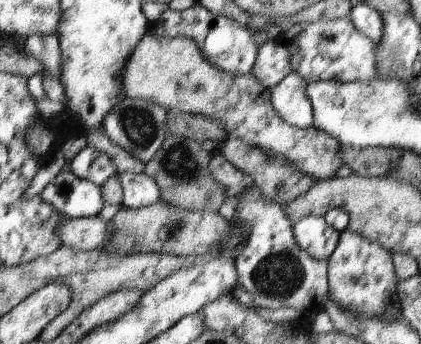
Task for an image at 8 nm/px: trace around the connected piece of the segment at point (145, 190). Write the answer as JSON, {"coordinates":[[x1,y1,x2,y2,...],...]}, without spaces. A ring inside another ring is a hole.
{"coordinates":[[144,171,141,173,123,172,118,174,123,192,122,205,126,208,138,210,161,201,161,191,157,181]]}

